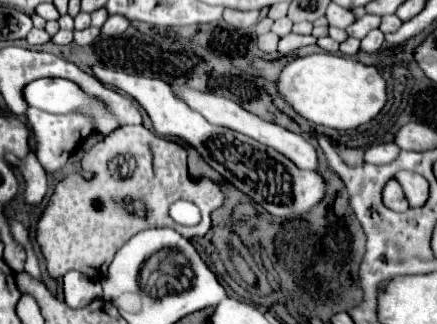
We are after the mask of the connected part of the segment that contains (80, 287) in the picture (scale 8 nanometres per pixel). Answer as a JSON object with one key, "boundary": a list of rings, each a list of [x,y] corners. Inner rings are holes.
{"boundary":[[[72,270],[64,276],[64,296],[70,308],[82,308],[94,300],[100,300],[102,288],[98,282],[92,282],[84,274]]]}

